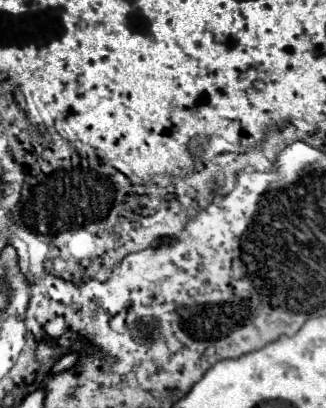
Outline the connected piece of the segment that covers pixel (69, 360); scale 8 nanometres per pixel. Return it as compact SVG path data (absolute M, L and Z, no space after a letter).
M68 353L68 355L64 355L64 357L60 357L60 359L58 359L58 363L52 367L52 371L54 371L54 373L58 373L58 371L72 369L72 367L76 365L76 361L78 361L78 353Z

